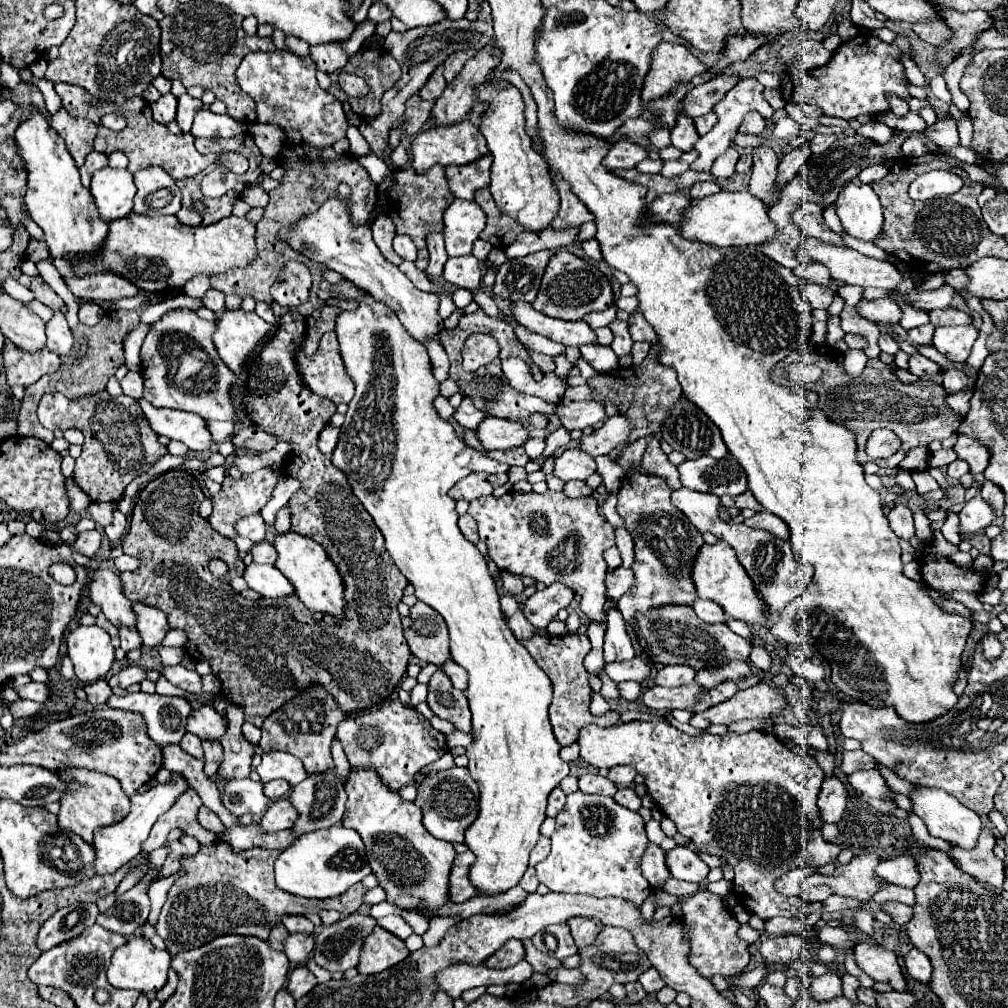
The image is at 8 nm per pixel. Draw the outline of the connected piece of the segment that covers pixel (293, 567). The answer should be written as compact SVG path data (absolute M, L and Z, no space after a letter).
M289 532L289 534L279 534L277 536L275 548L277 548L277 554L279 554L275 566L293 582L297 598L313 612L331 614L339 622L345 622L345 586L343 586L343 578L337 572L337 568L333 566L331 558L323 550L323 546L317 544L311 538Z

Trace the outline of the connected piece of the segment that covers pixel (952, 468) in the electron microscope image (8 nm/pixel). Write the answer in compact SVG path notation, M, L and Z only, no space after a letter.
M955 460L955 462L951 462L949 466L947 466L947 476L949 478L961 478L963 474L967 474L969 472L969 466L967 466L967 462L963 462L963 460Z

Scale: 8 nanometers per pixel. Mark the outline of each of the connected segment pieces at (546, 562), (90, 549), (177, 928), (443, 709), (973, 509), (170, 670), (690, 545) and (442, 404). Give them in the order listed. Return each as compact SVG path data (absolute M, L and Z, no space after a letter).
M547 490L545 494L537 494L537 492L507 492L505 496L501 498L495 498L495 496L487 496L485 500L473 500L469 504L469 510L467 510L469 516L473 516L473 520L477 522L479 526L479 536L481 540L487 544L487 550L489 550L489 556L491 560L505 572L511 572L511 574L517 574L517 576L531 576L535 578L537 582L543 582L543 584L551 584L551 582L561 582L565 586L569 586L571 590L575 590L577 594L583 596L581 600L581 610L585 612L587 618L591 618L591 622L605 622L605 616L603 616L603 604L605 604L605 582L603 578L607 576L607 562L603 558L603 552L611 546L615 546L615 528L603 518L603 514L599 512L599 504L597 504L597 498L595 496L583 496L583 498L567 498L563 492L551 492Z
M89 530L89 532L77 534L77 540L73 544L73 550L91 558L91 556L97 554L99 546L101 546L101 534L97 530Z
M217 842L215 848L201 846L195 856L181 860L185 876L181 876L169 890L167 902L161 908L159 922L155 926L157 934L167 942L167 950L171 952L171 956L181 950L199 948L225 934L257 936L261 940L267 940L271 934L271 926L275 926L275 922L283 922L283 918L291 914L305 916L333 908L349 916L359 910L365 894L365 888L361 884L351 886L351 890L347 890L339 898L325 900L299 898L277 888L273 874L273 862L277 860L277 856L279 852L265 848L251 848L241 854L233 854L229 844Z
M437 670L429 680L429 708L443 720L449 720L457 730L471 732L471 710L465 694L455 690L451 680Z
M979 494L959 512L959 534L977 534L997 520L995 510Z
M177 664L177 666L163 666L163 674L173 686L195 692L195 694L203 694L201 676L195 670L187 670L181 664Z
M643 436L629 446L625 446L615 460L621 468L627 470L627 476L619 488L617 494L617 512L625 518L627 530L637 538L635 540L635 586L617 602L619 610L623 612L623 618L633 632L637 614L635 612L647 612L659 606L667 604L681 604L681 606L693 606L693 602L699 598L695 596L695 582L691 578L691 564L695 562L695 554L705 544L701 532L691 526L689 518L683 516L683 512L675 510L671 502L671 488L667 486L665 478L645 474L637 468L641 468L641 460L645 454L647 444L653 440L653 436Z
M439 394L439 396L435 398L435 402L433 402L433 404L435 404L435 408L437 408L437 412L441 414L441 418L443 418L443 420L449 420L449 418L451 418L451 414L453 414L453 410L455 410L455 408L449 404L449 398L445 398L445 396L441 396L441 394Z

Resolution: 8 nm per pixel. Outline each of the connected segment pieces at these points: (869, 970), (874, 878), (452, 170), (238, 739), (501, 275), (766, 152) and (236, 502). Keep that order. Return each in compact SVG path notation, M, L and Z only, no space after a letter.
M859 942L859 944L855 944L855 960L861 966L861 970L865 974L869 974L873 980L887 982L897 992L907 990L907 980L901 972L895 952L877 948L869 942Z
M859 854L849 864L835 868L833 874L811 874L805 878L805 886L829 884L833 894L853 896L857 900L871 900L873 894L885 886L883 878L875 874L875 866L881 862L877 854Z
M491 154L467 164L467 166L447 166L447 180L455 198L473 200L475 190L489 188L489 170L493 158Z
M227 702L227 720L229 720L229 730L221 742L225 750L225 758L217 770L217 776L223 782L235 778L247 778L251 772L251 758L253 758L253 746L243 738L241 732L241 724L245 722L243 706L235 706L235 702Z
M541 250L531 256L507 260L505 264L501 264L497 270L497 280L493 284L495 296L513 302L533 302L539 292L543 270L553 254L555 252L551 250Z
M753 148L753 174L749 182L749 192L759 200L775 206L781 202L785 186L777 184L779 158L771 148Z
M269 466L253 472L253 474L245 474L239 480L227 476L223 480L223 488L219 494L213 496L213 514L207 518L209 524L223 536L227 538L237 538L235 534L235 522L239 518L245 518L249 514L259 514L261 508L271 500L271 494L277 486L277 476L273 474L273 470Z

